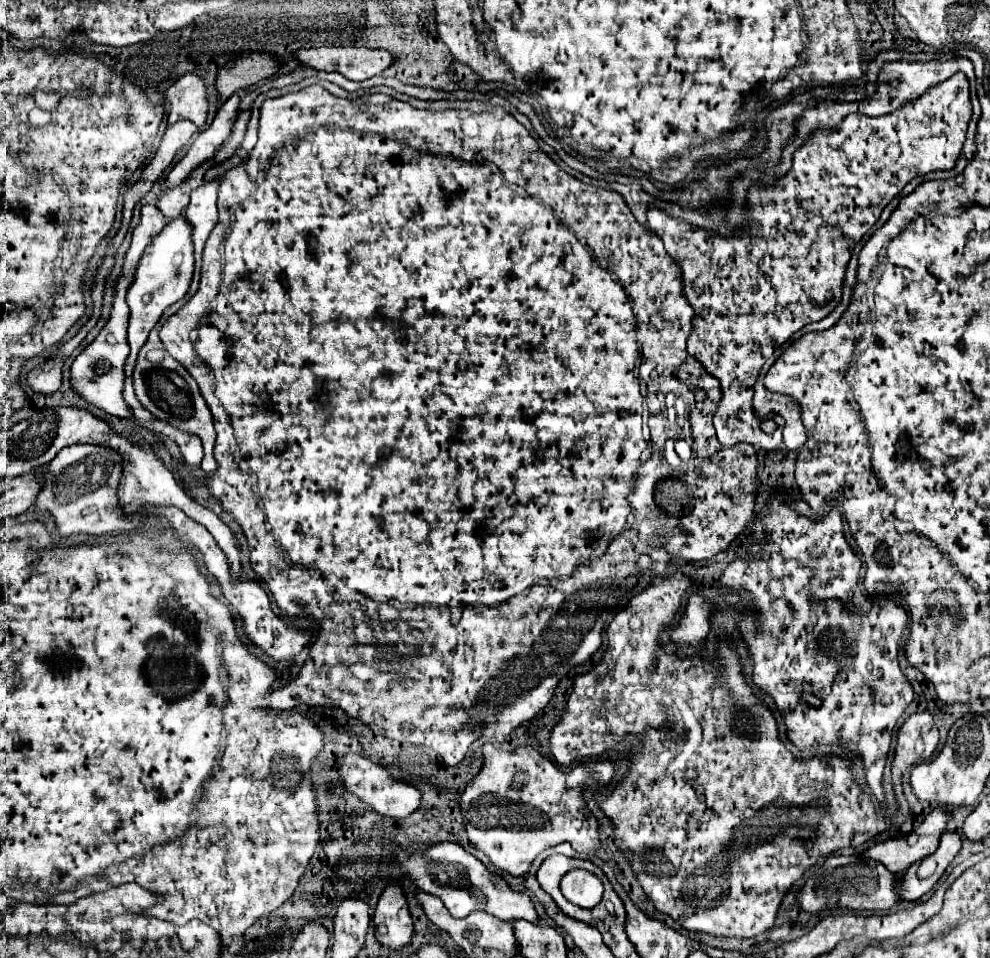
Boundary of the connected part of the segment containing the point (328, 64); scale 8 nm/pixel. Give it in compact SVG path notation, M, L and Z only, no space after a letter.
M311 47L298 51L296 58L321 71L337 71L351 81L365 81L391 67L397 57L387 49L369 47Z

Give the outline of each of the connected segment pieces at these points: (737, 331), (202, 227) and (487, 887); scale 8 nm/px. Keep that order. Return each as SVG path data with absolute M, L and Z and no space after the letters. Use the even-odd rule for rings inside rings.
M955 73L951 75L951 79L935 85L935 87L929 87L919 99L913 99L911 103L905 103L903 107L899 107L899 111L893 111L891 115L883 115L883 117L867 117L867 115L859 115L859 113L851 113L847 115L847 119L843 119L843 123L839 127L835 127L835 131L815 131L793 155L793 167L787 171L785 177L781 177L779 181L775 181L773 185L763 185L763 183L753 183L749 189L747 189L747 215L749 215L749 223L741 229L741 231L735 231L731 237L727 239L721 239L717 233L711 233L711 231L705 231L701 227L695 227L691 223L685 223L685 221L675 221L673 217L669 217L667 213L659 211L657 207L649 207L647 211L647 225L651 227L651 231L655 231L663 241L665 241L665 249L669 255L675 257L675 261L681 263L681 281L683 281L683 295L687 299L687 303L693 307L695 311L695 317L693 317L693 329L691 329L691 335L687 339L687 351L689 355L693 355L695 359L699 359L703 363L703 367L715 375L721 383L721 401L717 405L717 413L715 413L715 419L713 419L713 425L717 429L717 439L723 443L723 445L735 445L739 441L745 441L745 443L751 443L755 449L765 449L765 451L775 451L779 449L783 443L782 431L785 421L782 417L772 415L772 420L777 424L777 431L773 435L765 435L761 429L759 429L759 423L761 419L755 415L753 411L753 385L759 377L759 371L765 363L765 359L777 349L781 347L795 331L803 329L807 323L813 323L813 321L821 321L823 317L827 317L835 305L841 301L841 285L843 285L843 277L845 277L845 269L847 269L847 263L849 263L849 255L851 255L851 245L859 243L863 239L863 235L877 223L881 211L885 209L885 205L911 181L915 179L917 175L925 175L925 173L931 173L935 169L943 169L943 171L949 171L955 167L959 155L961 155L961 149L963 149L963 143L965 143L965 133L967 133L967 125L971 121L971 101L969 101L969 83L967 83L967 77L963 73ZM819 211L827 217L833 213L837 213L839 217L839 237L831 239L831 231L825 231L825 229L819 229L817 233L817 215Z
M213 179L213 181L205 181L203 185L199 185L195 191L191 191L191 203L185 211L187 219L193 223L193 245L195 245L195 275L193 275L193 283L187 291L187 295L171 305L159 319L157 327L161 327L165 323L165 319L177 311L179 307L183 307L197 291L199 287L199 275L201 275L201 255L203 255L203 245L211 233L211 229L217 225L217 207L215 207L215 201L217 201L217 189L219 189L219 179Z
M439 843L439 851L421 851L415 859L405 861L405 869L411 873L417 889L439 897L453 917L467 917L473 911L485 911L503 921L525 919L531 923L539 923L539 915L535 905L527 893L517 893L511 885L499 875L491 873L475 855L465 851L459 843Z

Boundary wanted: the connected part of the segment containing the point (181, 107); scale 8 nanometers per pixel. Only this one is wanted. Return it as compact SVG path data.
M185 73L179 77L167 91L167 101L171 103L169 109L169 123L179 119L189 119L197 127L205 125L207 121L207 85L195 73Z

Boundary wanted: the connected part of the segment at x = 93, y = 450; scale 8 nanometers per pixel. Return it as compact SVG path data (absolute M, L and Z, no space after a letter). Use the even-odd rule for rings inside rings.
M71 445L45 467L45 487L31 507L39 513L51 513L63 537L73 533L103 535L115 531L115 517L119 517L119 471L123 471L123 455L111 447L101 445Z

